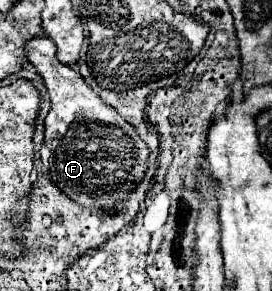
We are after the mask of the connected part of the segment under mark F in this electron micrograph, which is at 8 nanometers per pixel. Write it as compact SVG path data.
M34 36L24 44L24 52L36 72L44 78L44 86L50 94L44 140L52 150L50 176L54 184L82 206L92 210L98 210L98 206L114 210L116 202L124 200L126 194L144 178L148 146L116 110L106 106L98 94L84 84L78 72L60 64L56 58L56 46L48 36Z

